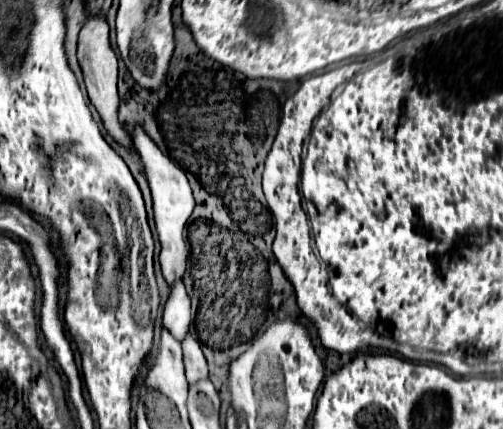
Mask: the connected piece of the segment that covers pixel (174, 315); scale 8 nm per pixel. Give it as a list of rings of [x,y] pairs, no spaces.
[[[177,283],[175,287],[171,287],[171,295],[169,295],[169,301],[167,301],[165,313],[163,313],[163,325],[177,341],[181,341],[181,339],[185,339],[185,335],[189,335],[191,301],[189,301],[189,295],[187,295],[183,283]]]

